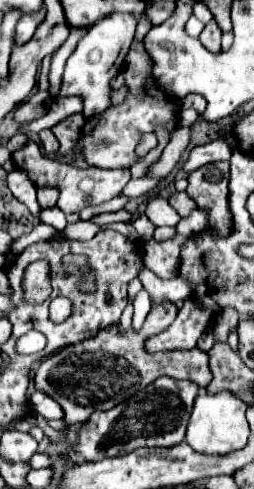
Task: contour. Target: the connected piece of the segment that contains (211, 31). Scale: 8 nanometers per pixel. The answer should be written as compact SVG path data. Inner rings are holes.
M212 20L204 30L202 34L198 36L198 40L202 42L202 46L206 50L210 50L212 54L218 54L222 48L220 48L220 38L222 38L222 30L218 28L218 24Z

